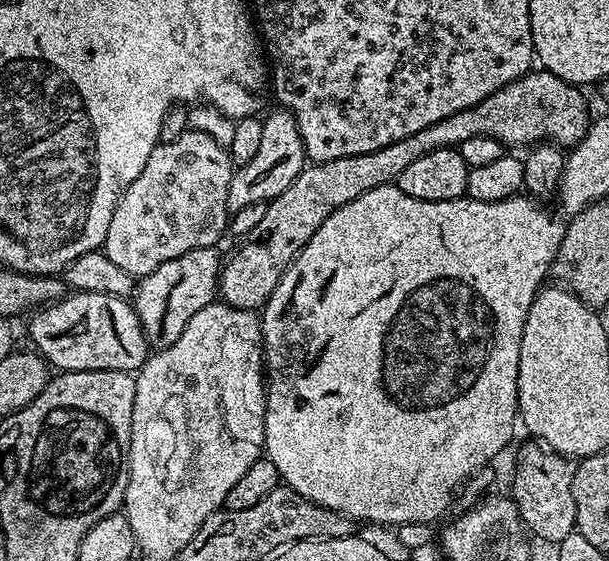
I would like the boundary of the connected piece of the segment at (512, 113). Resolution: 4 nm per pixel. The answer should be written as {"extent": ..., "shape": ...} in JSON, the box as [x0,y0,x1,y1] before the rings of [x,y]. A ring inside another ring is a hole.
{"extent":[218,69,592,312],"shape":[[[531,69],[518,79],[513,79],[508,85],[504,85],[496,93],[484,97],[476,105],[468,109],[460,109],[460,113],[452,113],[452,117],[444,117],[444,121],[436,121],[436,125],[428,125],[428,129],[420,129],[420,133],[412,133],[392,145],[384,145],[384,149],[376,149],[372,153],[360,153],[356,157],[340,157],[336,161],[324,161],[323,163],[310,163],[303,167],[302,171],[280,193],[280,197],[269,200],[266,203],[266,212],[263,219],[241,240],[242,243],[229,256],[224,259],[224,266],[218,274],[218,295],[221,302],[227,303],[229,307],[244,309],[245,311],[257,312],[259,308],[266,304],[268,297],[272,297],[272,289],[280,285],[280,277],[284,277],[286,267],[292,265],[294,258],[312,241],[312,233],[324,225],[324,221],[336,209],[348,205],[348,201],[356,201],[368,189],[377,187],[389,187],[397,184],[400,173],[412,165],[412,161],[417,161],[419,157],[424,157],[424,153],[432,153],[441,147],[461,148],[464,141],[473,135],[488,135],[500,141],[503,145],[510,143],[518,147],[521,143],[525,145],[537,145],[539,143],[553,143],[563,149],[569,149],[575,143],[580,142],[586,135],[586,129],[592,122],[592,114],[586,108],[586,99],[581,95],[579,88],[572,83],[566,83],[560,77],[556,77],[551,71],[541,69]]]}

